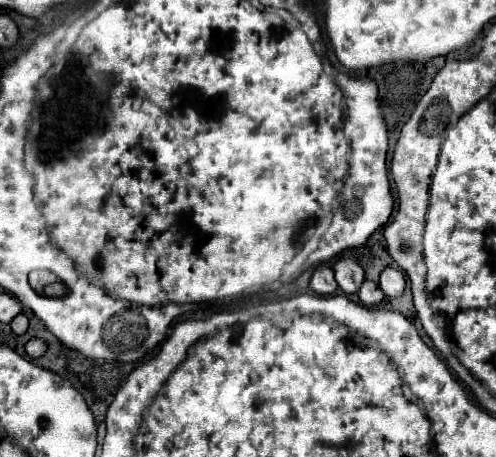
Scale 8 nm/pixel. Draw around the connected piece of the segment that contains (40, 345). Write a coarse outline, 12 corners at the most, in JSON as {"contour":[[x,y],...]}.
{"contour":[[28,340],[26,354],[40,358],[46,352],[44,340]]}

